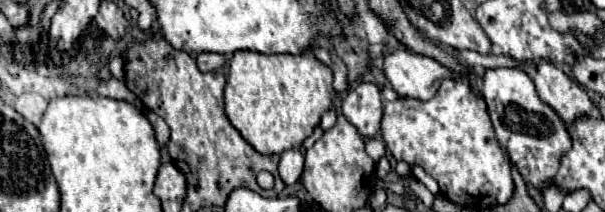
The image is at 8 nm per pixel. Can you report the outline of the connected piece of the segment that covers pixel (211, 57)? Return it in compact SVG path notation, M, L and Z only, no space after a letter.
M199 54L197 56L197 66L201 72L219 70L223 64L225 64L225 58L221 54Z

